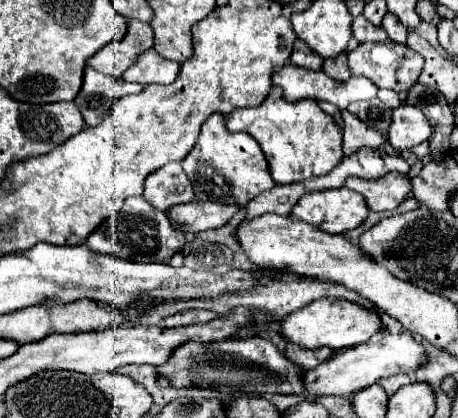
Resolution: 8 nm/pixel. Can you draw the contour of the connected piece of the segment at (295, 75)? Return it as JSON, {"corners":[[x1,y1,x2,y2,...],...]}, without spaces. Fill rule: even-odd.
{"corners":[[285,64,281,70,277,70,273,74,273,84,279,86,283,90,283,96,291,102,301,100,301,98,311,98,311,100,327,100,331,104,335,104,339,110,345,110,353,100,367,100,369,96,377,96,377,86,369,80,369,78,359,78,359,76,351,76,345,82,333,80,327,74,323,74,321,70,307,70,307,68,299,68,293,64]]}

